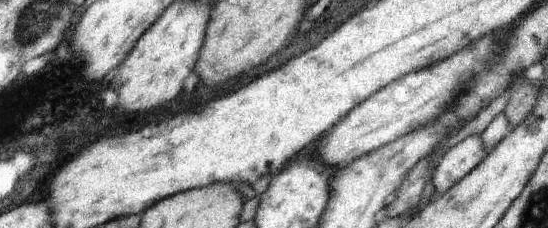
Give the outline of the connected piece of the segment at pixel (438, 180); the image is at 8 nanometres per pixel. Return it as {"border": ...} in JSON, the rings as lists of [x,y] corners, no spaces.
{"border":[[[469,135],[445,151],[432,171],[434,196],[449,191],[459,179],[463,179],[464,175],[479,165],[484,155],[483,143],[479,141],[479,135]]]}

